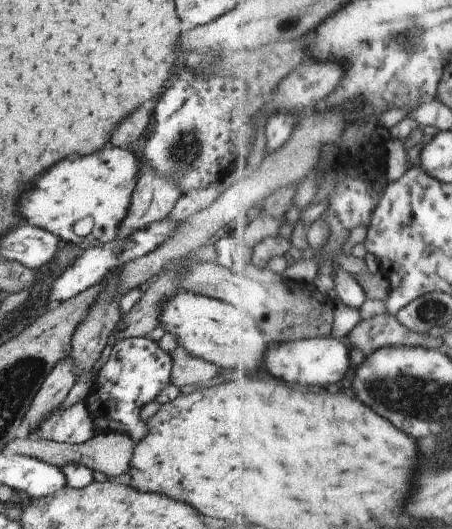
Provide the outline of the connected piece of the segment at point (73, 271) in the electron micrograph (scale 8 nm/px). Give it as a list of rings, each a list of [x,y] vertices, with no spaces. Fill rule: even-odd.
[[[163,218],[162,220],[155,221],[149,227],[133,232],[126,240],[119,240],[116,237],[112,242],[85,249],[71,266],[58,278],[55,278],[51,287],[48,305],[51,307],[81,293],[88,287],[101,283],[107,274],[123,266],[125,262],[152,252],[157,246],[164,244],[165,241],[176,233],[178,225],[179,223],[171,218]]]

